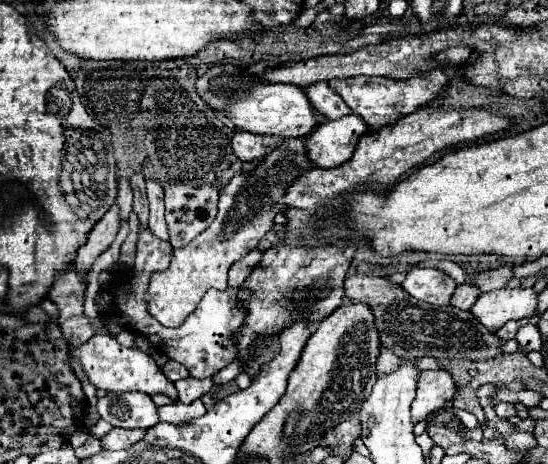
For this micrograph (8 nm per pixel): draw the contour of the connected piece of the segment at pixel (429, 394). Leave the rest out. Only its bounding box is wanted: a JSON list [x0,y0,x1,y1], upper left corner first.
[412,370,458,422]

